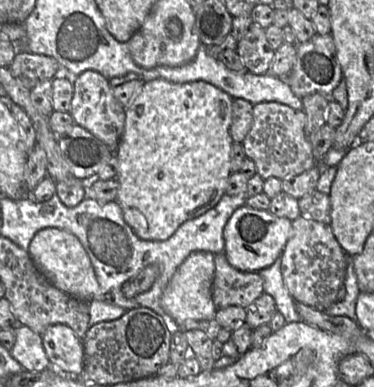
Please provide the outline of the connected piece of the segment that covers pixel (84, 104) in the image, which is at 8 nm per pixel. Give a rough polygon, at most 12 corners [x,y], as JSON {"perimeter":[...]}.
{"perimeter":[[95,70],[74,81],[74,122],[116,153],[125,108]]}

